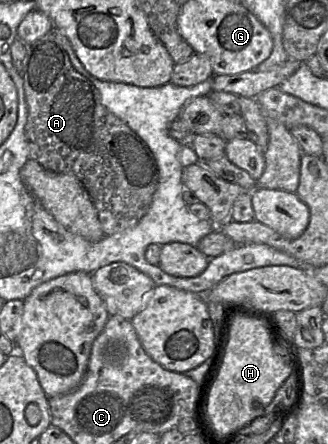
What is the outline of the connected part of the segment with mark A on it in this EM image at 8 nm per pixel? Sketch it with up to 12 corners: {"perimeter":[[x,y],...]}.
{"perimeter":[[28,45],[29,159],[73,173],[105,235],[135,226],[155,156],[75,70]]}

